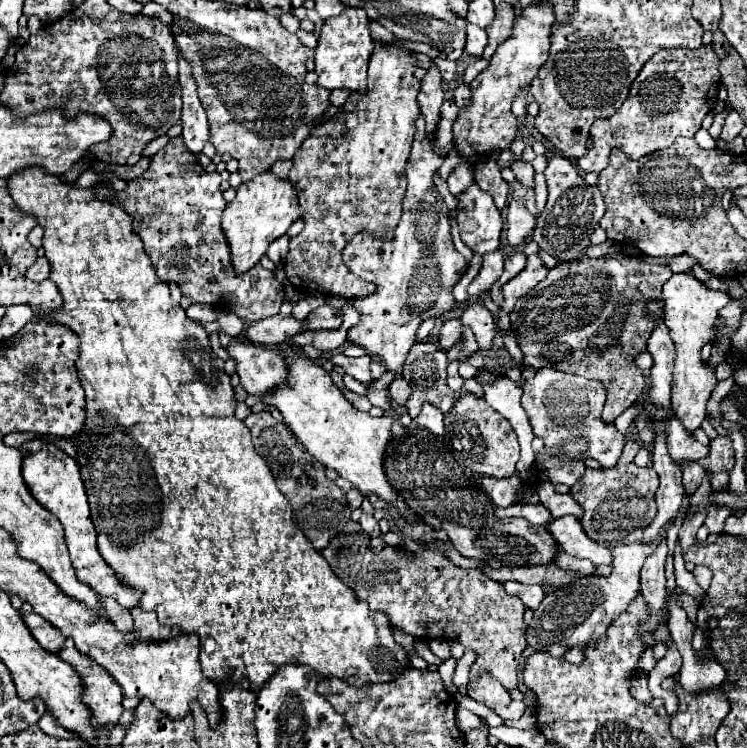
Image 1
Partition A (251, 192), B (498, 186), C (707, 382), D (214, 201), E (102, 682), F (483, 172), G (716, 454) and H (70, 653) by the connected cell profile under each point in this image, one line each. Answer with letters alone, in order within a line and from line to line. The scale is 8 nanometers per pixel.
A
B F
C
D
E H
G

